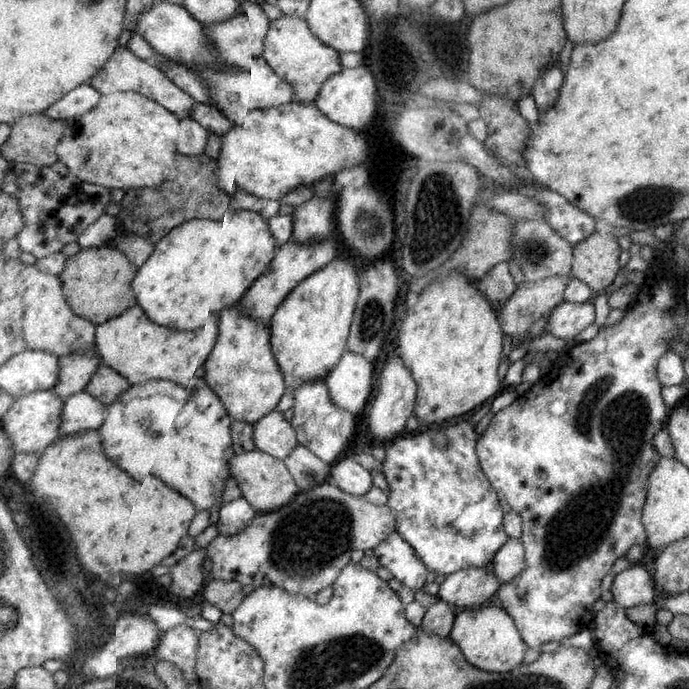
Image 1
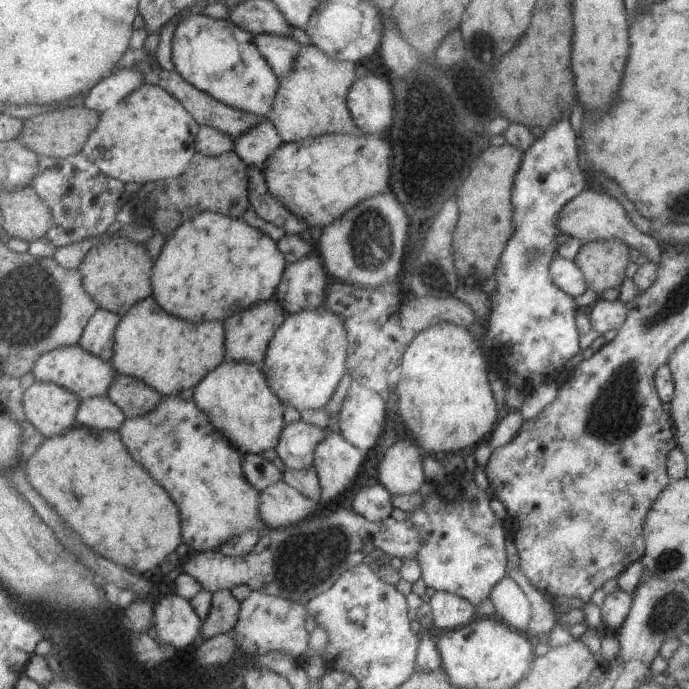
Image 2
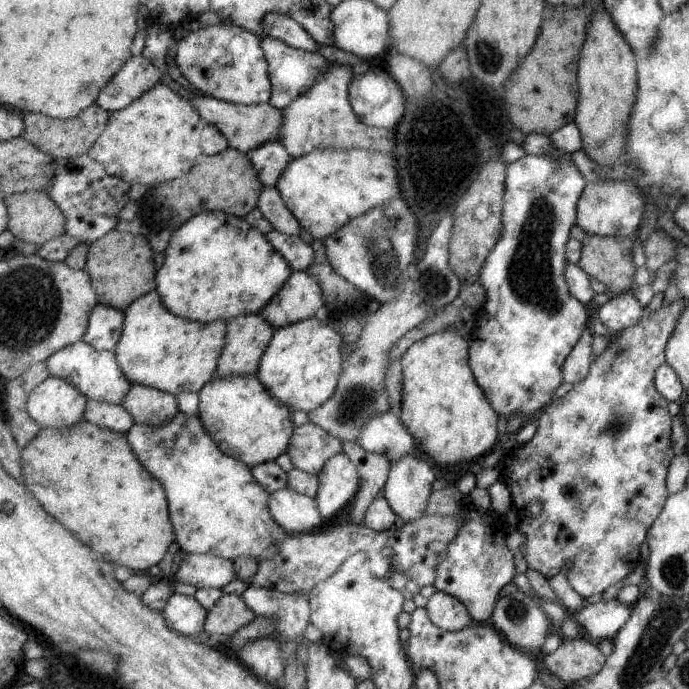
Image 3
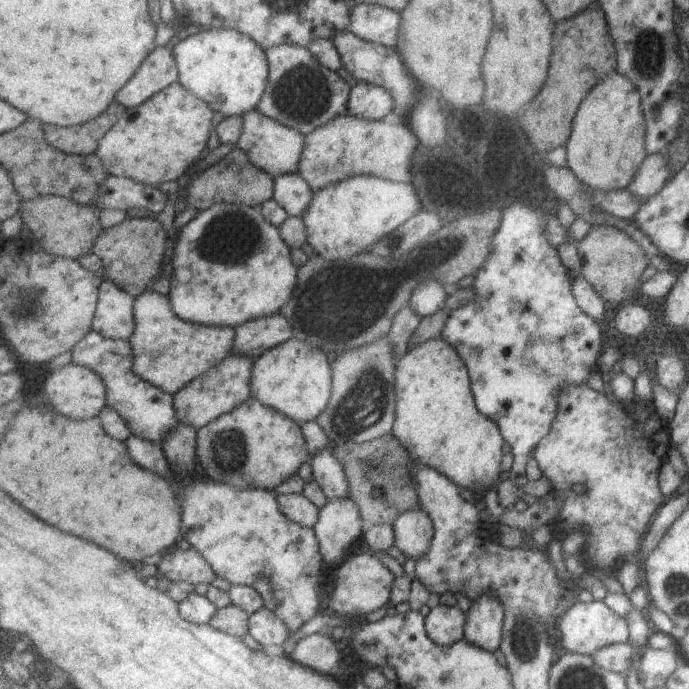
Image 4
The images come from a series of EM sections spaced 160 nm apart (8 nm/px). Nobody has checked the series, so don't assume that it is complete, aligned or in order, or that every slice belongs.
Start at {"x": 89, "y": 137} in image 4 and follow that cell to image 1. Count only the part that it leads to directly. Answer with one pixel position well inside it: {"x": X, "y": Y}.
{"x": 35, "y": 140}

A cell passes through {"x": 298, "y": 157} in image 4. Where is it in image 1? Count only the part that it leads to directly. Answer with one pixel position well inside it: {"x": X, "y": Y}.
{"x": 126, "y": 72}

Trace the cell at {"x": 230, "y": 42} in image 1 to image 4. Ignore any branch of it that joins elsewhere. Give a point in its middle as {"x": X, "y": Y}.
{"x": 301, "y": 94}

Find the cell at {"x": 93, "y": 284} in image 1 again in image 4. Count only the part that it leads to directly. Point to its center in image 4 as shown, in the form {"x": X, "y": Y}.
{"x": 134, "y": 252}

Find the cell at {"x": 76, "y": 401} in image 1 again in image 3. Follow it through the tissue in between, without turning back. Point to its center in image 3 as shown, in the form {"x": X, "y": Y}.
{"x": 115, "y": 417}

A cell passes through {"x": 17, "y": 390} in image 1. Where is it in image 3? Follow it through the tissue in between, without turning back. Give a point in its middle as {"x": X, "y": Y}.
{"x": 97, "y": 374}

